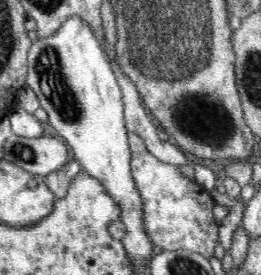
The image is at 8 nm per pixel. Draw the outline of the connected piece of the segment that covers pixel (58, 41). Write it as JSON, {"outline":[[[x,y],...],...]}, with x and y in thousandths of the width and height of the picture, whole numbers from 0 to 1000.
{"outline":[[[268,58],[207,131],[130,153],[107,196],[100,305],[138,335],[161,393],[184,407],[199,473],[253,502],[314,625],[406,669],[437,727],[467,749],[475,815],[498,844],[498,865],[475,880],[490,916],[529,938],[582,938],[590,895],[544,829],[544,727],[506,647],[498,473],[475,436],[467,327],[391,160],[368,145],[352,102],[330,95],[307,58]]]}

